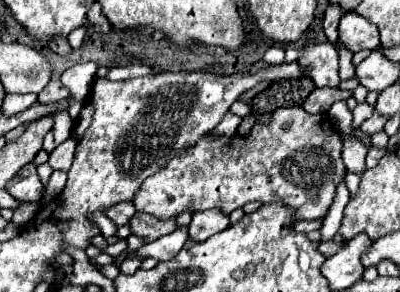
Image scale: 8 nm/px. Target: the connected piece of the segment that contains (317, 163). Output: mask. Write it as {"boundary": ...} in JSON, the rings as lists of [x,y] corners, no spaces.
{"boundary":[[[281,107],[273,113],[273,121],[269,125],[255,123],[253,131],[247,137],[205,135],[193,147],[181,151],[175,159],[171,159],[167,167],[163,167],[159,173],[147,177],[147,181],[143,181],[143,185],[135,193],[133,205],[139,211],[151,213],[159,219],[171,219],[187,207],[191,207],[193,211],[221,207],[223,213],[229,215],[249,201],[285,201],[289,207],[295,209],[295,219],[319,219],[327,215],[335,197],[335,187],[345,177],[345,173],[347,169],[341,159],[341,137],[333,129],[331,119],[323,113],[311,115],[301,107]]]}

